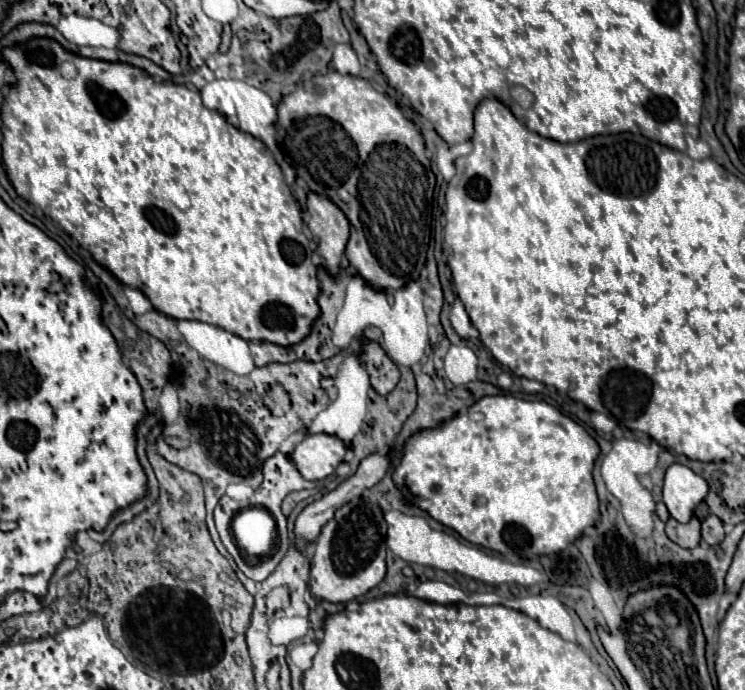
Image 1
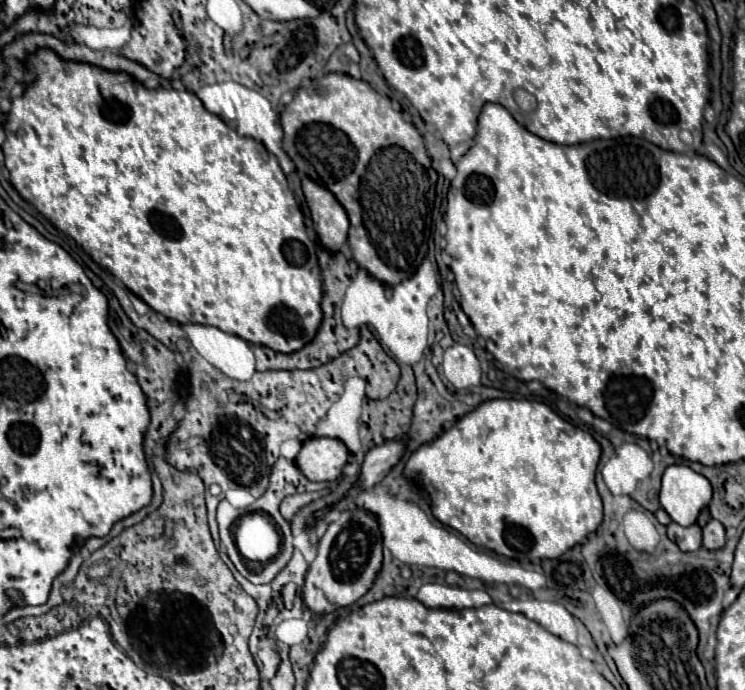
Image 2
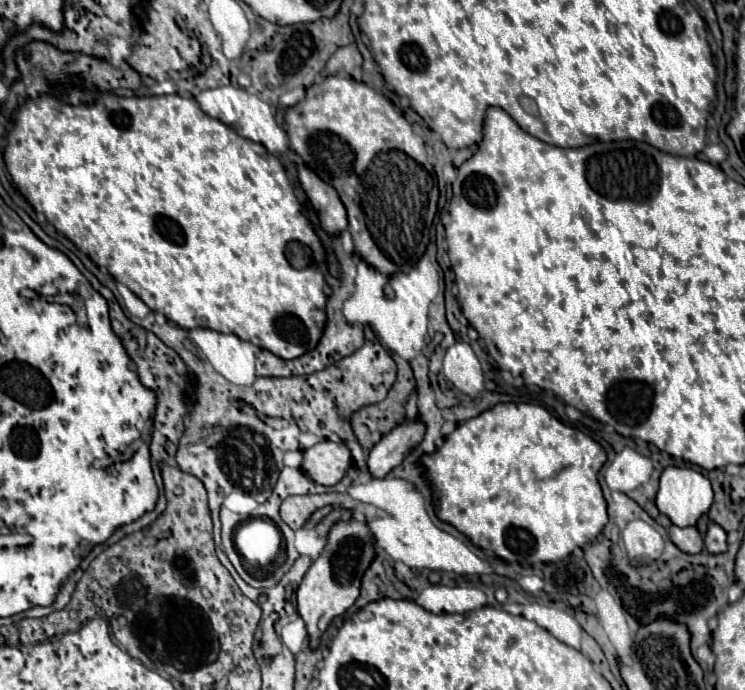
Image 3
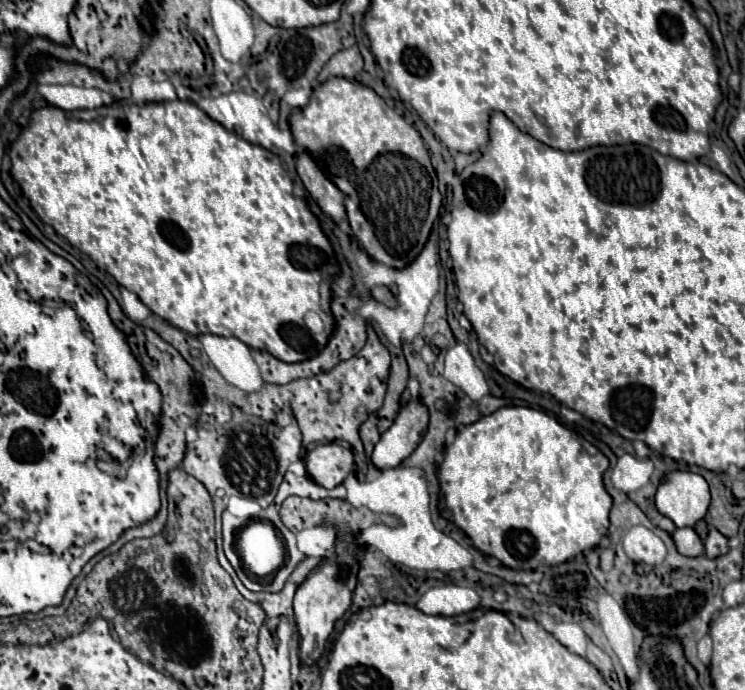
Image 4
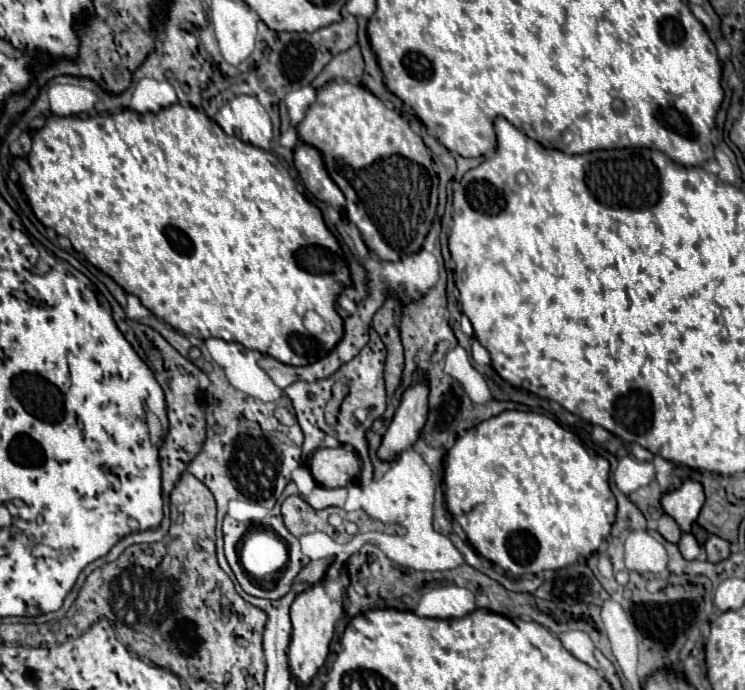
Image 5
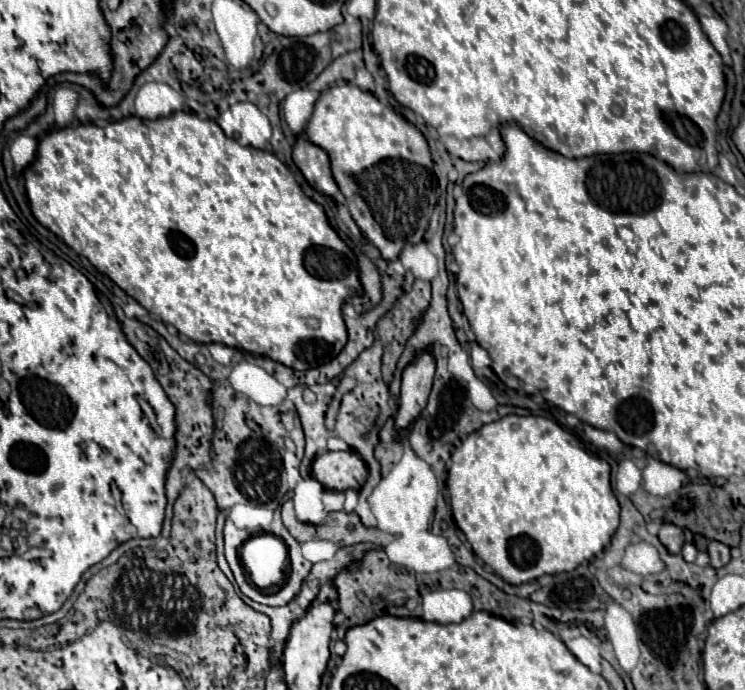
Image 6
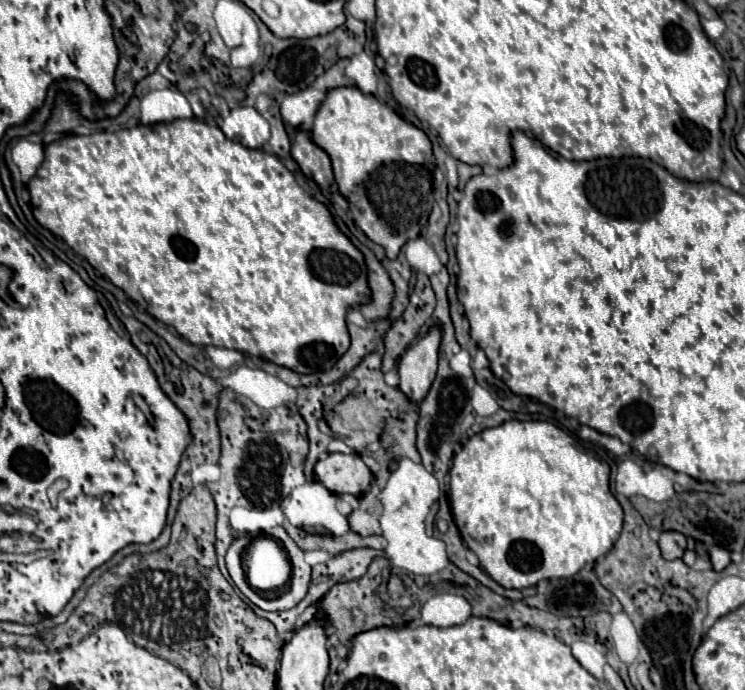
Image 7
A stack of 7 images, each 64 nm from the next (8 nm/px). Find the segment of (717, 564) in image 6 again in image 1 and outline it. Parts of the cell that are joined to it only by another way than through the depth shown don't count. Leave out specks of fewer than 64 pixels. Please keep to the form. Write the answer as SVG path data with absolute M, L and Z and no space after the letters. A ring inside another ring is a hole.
M708 516L704 522L702 522L702 540L708 544L708 546L718 546L722 540L724 540L724 526L720 522L718 516Z

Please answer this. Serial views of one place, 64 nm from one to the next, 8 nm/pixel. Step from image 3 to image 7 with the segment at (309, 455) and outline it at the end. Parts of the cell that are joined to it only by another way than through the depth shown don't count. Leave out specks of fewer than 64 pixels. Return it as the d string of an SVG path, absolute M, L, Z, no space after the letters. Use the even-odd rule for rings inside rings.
M328 454L318 460L316 478L334 494L362 496L372 484L372 472L358 454Z

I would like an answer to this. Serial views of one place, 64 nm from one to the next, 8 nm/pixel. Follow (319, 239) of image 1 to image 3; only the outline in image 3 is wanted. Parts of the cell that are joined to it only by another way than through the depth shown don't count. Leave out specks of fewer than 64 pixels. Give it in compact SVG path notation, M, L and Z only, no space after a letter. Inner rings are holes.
M306 164L298 166L298 178L300 178L300 184L302 184L304 192L308 194L312 206L318 212L322 228L330 234L342 232L348 226L348 220L346 220L346 208L344 208L338 192L330 184L326 184Z

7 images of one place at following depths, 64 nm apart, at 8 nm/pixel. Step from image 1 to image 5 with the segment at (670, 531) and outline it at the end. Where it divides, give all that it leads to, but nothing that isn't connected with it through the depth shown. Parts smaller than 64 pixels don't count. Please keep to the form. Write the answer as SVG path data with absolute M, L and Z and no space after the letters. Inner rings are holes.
M682 534L678 542L678 550L686 560L696 560L696 556L700 554L700 546L692 534Z

